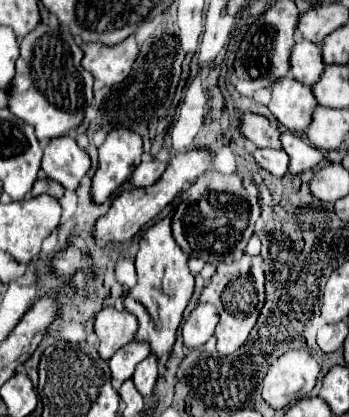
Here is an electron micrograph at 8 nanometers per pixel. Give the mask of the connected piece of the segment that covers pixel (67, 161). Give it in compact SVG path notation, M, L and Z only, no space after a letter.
M58 137L44 147L42 171L48 179L62 183L64 189L74 191L80 185L80 179L90 171L90 157L72 137Z

